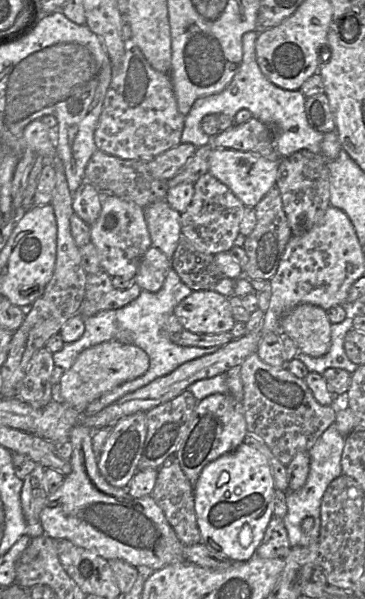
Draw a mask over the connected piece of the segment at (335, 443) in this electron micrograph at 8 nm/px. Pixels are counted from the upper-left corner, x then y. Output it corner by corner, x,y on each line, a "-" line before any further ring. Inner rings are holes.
335,421
322,433
309,450
310,468
306,483
297,491
286,490
287,513
283,517
283,522
287,530
291,547
311,546
318,541
321,523
321,503
328,485
342,474
341,458
346,437
342,435
335,424
-
304,518
313,519
313,527
309,532
303,532
301,523

